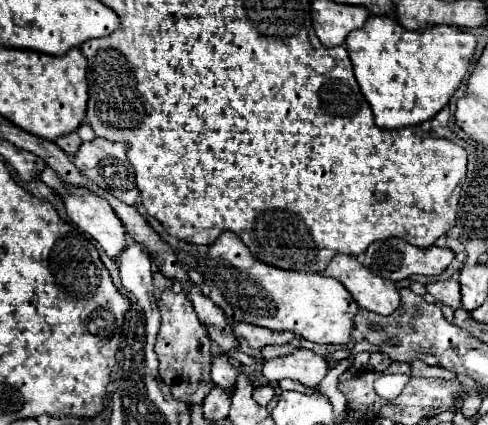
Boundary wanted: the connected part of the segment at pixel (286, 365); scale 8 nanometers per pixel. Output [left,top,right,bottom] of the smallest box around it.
[262,348,328,390]

